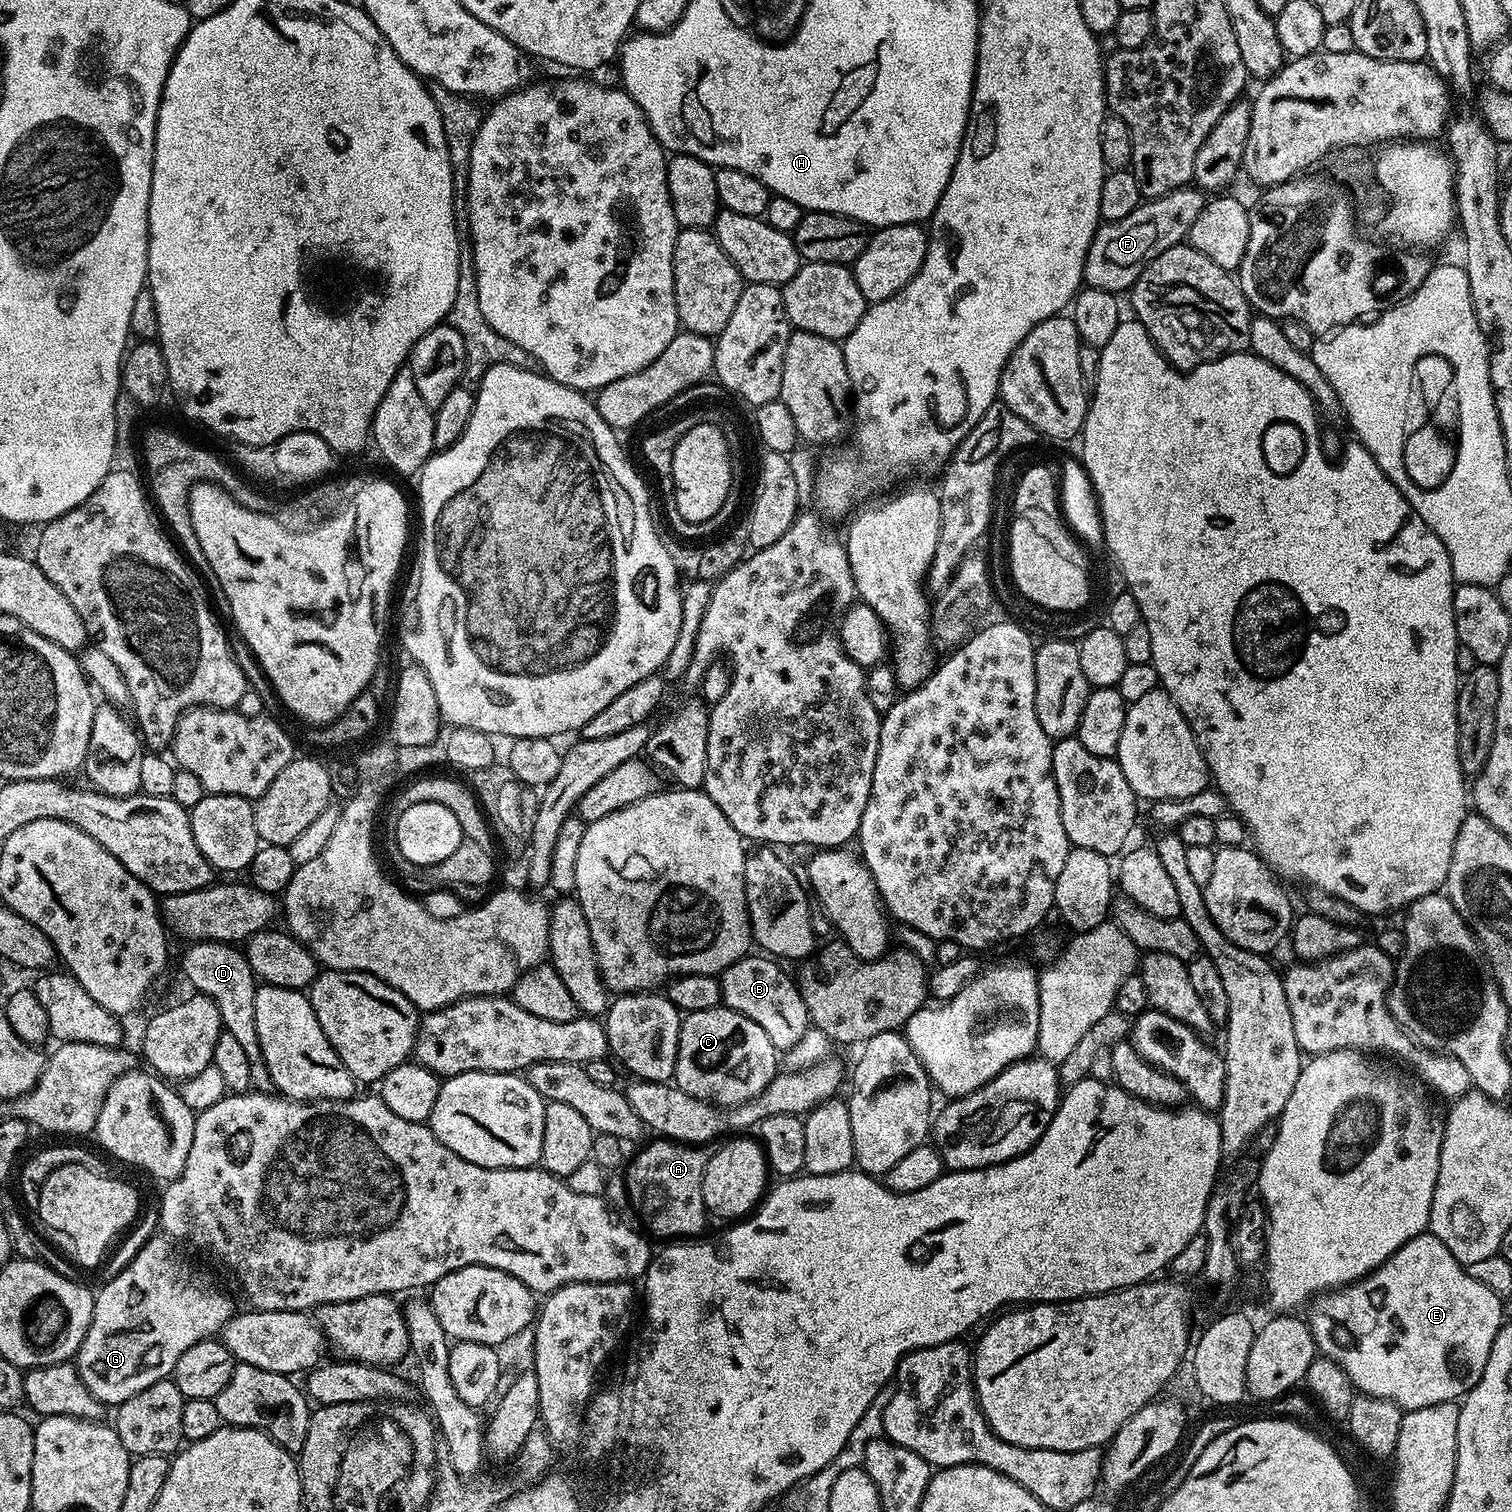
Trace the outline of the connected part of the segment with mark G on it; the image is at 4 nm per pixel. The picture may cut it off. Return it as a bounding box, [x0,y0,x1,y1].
[74,1234,234,1406]

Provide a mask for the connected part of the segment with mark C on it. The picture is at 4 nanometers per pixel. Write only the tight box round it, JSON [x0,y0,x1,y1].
[674,1006,778,1109]

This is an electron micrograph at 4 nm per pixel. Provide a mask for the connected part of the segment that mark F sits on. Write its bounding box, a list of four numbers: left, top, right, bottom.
[1084,186,1206,293]

